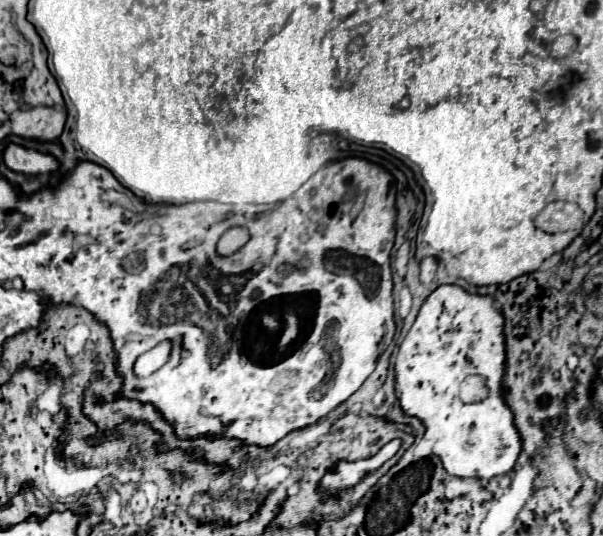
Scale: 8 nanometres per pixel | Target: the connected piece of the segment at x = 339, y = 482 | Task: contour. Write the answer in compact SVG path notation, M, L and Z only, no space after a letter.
M393 440L393 442L385 444L369 460L361 460L361 462L339 462L337 472L329 472L329 474L323 476L323 480L321 480L323 494L337 492L337 490L343 490L343 488L349 488L349 486L357 484L369 470L377 470L383 462L387 462L399 450L399 446L401 446L401 442Z

